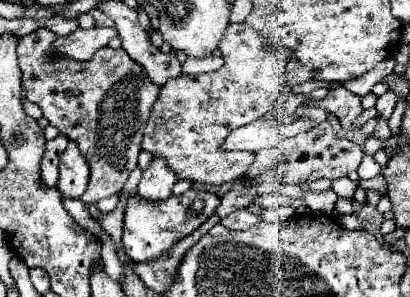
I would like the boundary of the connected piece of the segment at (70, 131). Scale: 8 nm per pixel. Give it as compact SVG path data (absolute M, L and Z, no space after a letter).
M39 28L19 40L17 56L19 66L23 70L21 86L25 90L25 98L29 102L35 102L43 110L43 116L49 120L49 124L55 126L67 138L71 138L85 156L91 176L81 200L89 206L97 204L105 196L119 194L123 184L127 182L127 176L137 168L137 156L141 152L139 142L143 138L143 128L149 118L149 110L159 96L159 86L153 86L153 82L145 78L141 66L137 66L137 62L133 62L123 48L97 50L91 60L73 62L71 58L49 58L49 46L53 46L53 42L55 34L45 28Z

